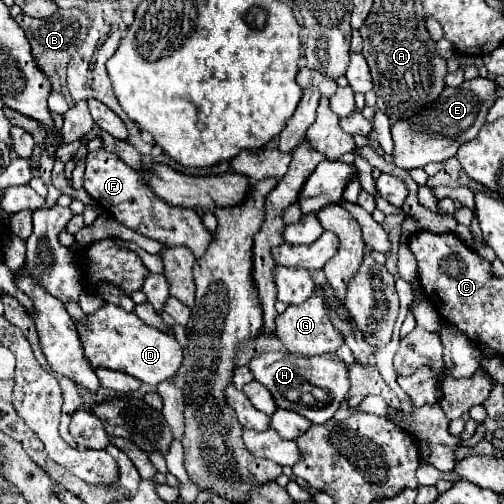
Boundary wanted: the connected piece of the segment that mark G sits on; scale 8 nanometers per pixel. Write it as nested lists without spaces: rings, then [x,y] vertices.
[[[314,293],[300,305],[288,305],[288,309],[276,317],[276,335],[292,355],[302,355],[302,357],[334,353],[342,345],[342,337],[338,335],[338,331],[334,331],[334,325],[326,315],[322,297]]]

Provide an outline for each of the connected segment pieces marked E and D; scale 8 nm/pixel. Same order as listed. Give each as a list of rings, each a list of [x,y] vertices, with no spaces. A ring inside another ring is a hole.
[[[476,77],[464,81],[458,89],[446,87],[442,95],[428,107],[428,111],[434,111],[434,117],[418,117],[418,125],[414,119],[398,121],[392,127],[394,165],[408,171],[414,167],[426,167],[428,163],[442,163],[454,157],[462,143],[474,139],[480,133],[482,125],[486,123],[486,113],[496,103],[496,91],[498,85],[494,81]]]
[[[102,303],[98,311],[86,315],[82,325],[76,321],[76,331],[82,341],[84,357],[94,369],[114,369],[128,373],[144,383],[158,385],[160,381],[170,379],[182,365],[182,347],[174,335],[156,327],[148,327],[134,313],[128,313],[114,303]]]

